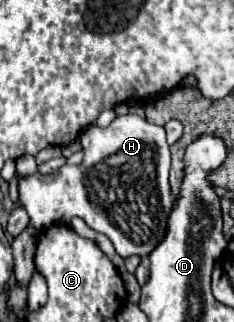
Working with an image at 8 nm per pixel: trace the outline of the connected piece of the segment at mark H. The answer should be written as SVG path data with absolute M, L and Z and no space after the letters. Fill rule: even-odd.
M125 114L125 116L117 116L107 128L99 128L95 124L87 126L83 130L83 134L91 134L91 138L81 140L83 152L85 152L85 158L81 164L77 164L77 166L65 164L53 174L43 176L39 172L35 172L33 176L19 180L19 202L31 218L29 226L33 226L37 230L45 230L47 226L53 226L53 224L69 224L73 216L79 216L95 232L105 234L113 242L113 246L121 258L149 256L155 250L155 246L165 238L167 220L175 206L175 198L169 188L171 156L169 156L165 128L147 122L145 118L141 118L137 114ZM99 162L103 162L103 198L91 196L89 192L93 192L93 188L89 188L89 182L87 182L89 170L93 166L97 166Z

